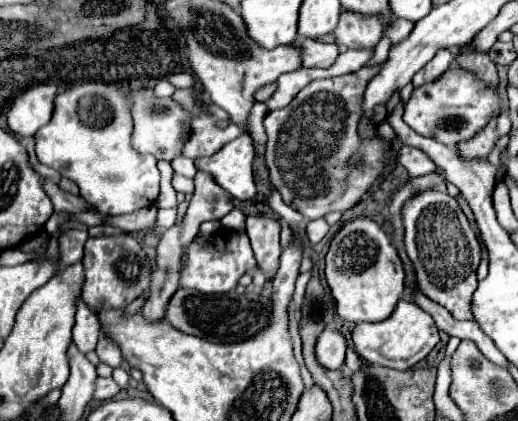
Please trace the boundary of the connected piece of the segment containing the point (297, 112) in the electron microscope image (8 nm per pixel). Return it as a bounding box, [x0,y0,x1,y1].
[265,66,389,220]

